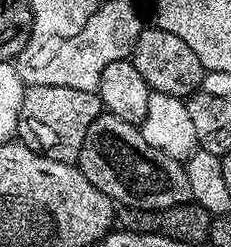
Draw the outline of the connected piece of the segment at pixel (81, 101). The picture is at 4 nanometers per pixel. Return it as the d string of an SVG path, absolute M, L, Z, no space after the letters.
M38 85L24 92L21 112L18 113L16 135L19 142L54 161L75 164L80 158L86 129L102 114L102 104L96 91L66 89L66 85Z

